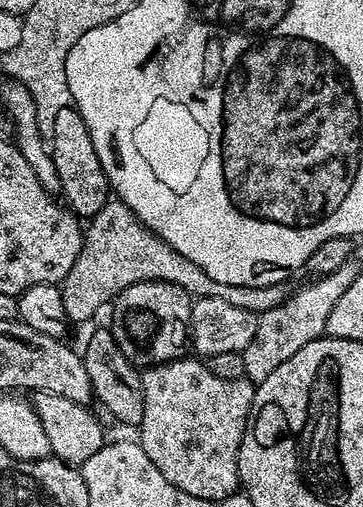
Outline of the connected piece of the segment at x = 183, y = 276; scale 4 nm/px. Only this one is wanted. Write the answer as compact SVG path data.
M110 200L88 221L83 234L80 256L76 258L71 273L62 283L65 314L75 324L89 320L111 298L116 299L128 287L143 282L175 284L179 288L183 288L183 292L187 292L190 299L218 298L219 300L227 300L231 304L235 304L235 308L243 308L258 316L271 312L273 308L279 308L279 304L288 300L291 293L288 281L267 284L266 286L244 286L243 284L223 284L219 280L211 280L211 276L207 276L207 272L203 272L203 268L199 268L199 264L195 264L195 260L187 260L187 256L175 252L175 248L166 245L157 234L141 225L124 202Z

